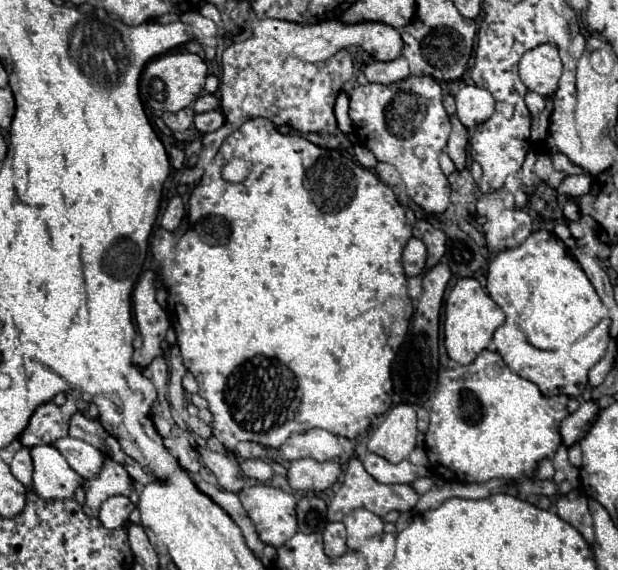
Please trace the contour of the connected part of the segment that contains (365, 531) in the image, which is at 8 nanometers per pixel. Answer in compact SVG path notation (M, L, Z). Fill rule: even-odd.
M354 509L348 513L342 523L348 529L348 549L358 551L366 539L384 533L384 519L368 509Z

